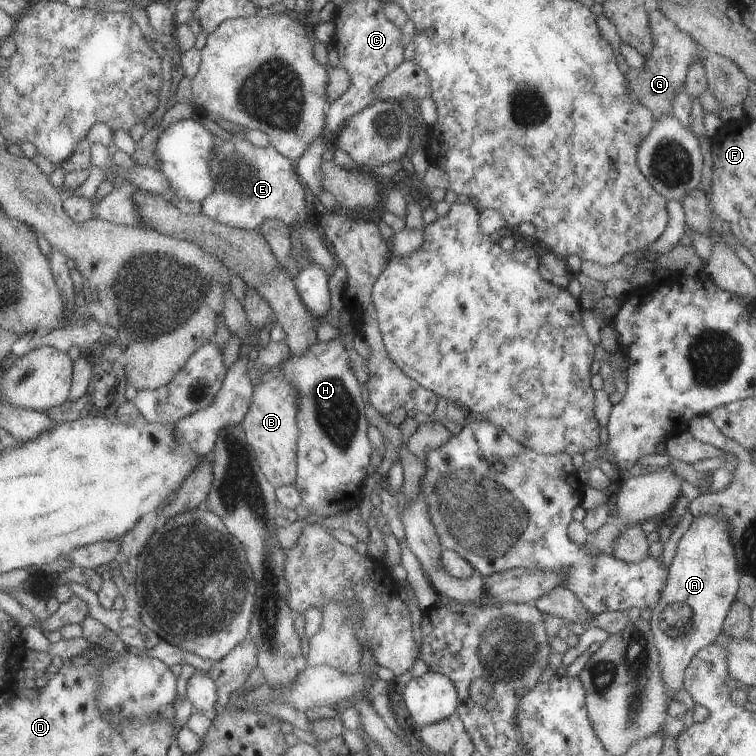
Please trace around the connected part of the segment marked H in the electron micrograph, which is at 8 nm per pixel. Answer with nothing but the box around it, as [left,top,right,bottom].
[282,338,372,517]

